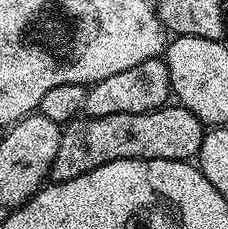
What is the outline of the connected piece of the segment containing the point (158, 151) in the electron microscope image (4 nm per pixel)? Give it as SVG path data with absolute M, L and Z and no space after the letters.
M182 106L154 108L141 114L105 114L76 118L62 125L61 142L57 146L55 161L51 163L50 179L54 182L69 182L69 178L81 178L97 166L105 166L118 160L185 160L194 161L201 150L205 126L188 108Z

